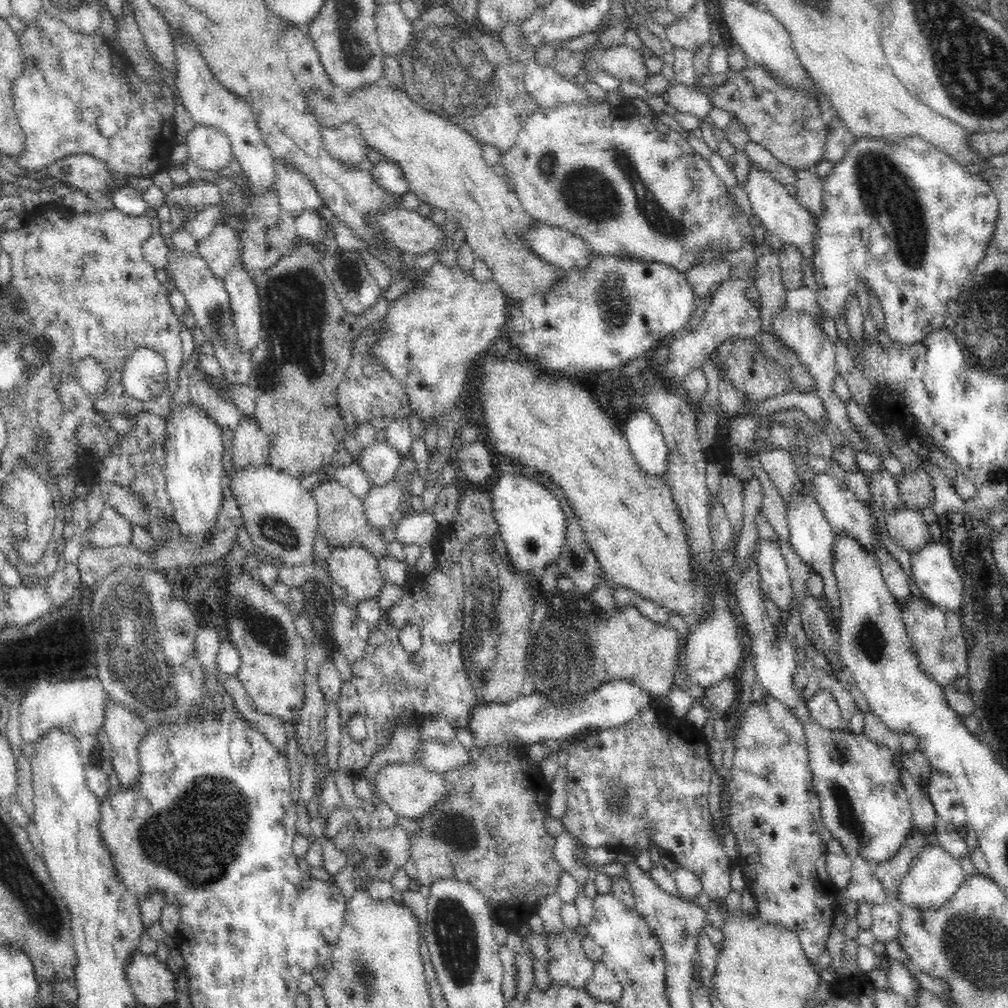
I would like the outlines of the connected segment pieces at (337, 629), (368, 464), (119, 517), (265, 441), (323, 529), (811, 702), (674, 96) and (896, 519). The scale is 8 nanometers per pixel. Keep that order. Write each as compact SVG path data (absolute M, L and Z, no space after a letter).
M335 600L330 628L339 652L345 656L350 664L362 658L370 636L370 628L361 617L359 609L350 608L342 600Z
M377 441L373 446L363 449L359 459L355 460L355 464L367 474L372 487L376 487L393 480L403 458L400 450L387 441Z
M104 506L100 520L88 529L83 538L94 546L116 546L131 544L134 524L126 519L126 515L118 513L113 506Z
M243 415L233 433L232 459L236 473L250 466L268 465L270 441L255 417Z
M324 481L319 486L316 485L311 492L318 505L318 513L320 513L318 534L322 533L324 537L328 537L330 542L334 542L335 546L347 546L353 543L361 545L378 558L386 554L388 542L383 541L382 529L370 525L364 499L356 498L354 496L356 494L350 492L350 488L346 488L340 482L335 481Z
M826 688L815 691L806 704L820 726L830 729L834 733L840 729L848 730L848 723L842 718L834 695Z
M693 82L693 85L674 84L665 90L661 97L679 113L690 114L704 120L708 111L714 108L711 92L715 86L703 87Z
M904 510L896 514L885 514L888 535L908 552L922 550L933 541L929 525L924 522L921 512Z

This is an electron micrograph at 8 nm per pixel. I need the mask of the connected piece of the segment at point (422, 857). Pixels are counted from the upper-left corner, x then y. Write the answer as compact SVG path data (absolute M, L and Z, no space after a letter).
M502 743L490 746L486 745L482 748L474 747L469 749L469 751L471 757L465 765L445 773L446 780L449 780L450 784L454 784L449 797L445 801L442 801L433 811L430 811L427 815L416 820L419 829L411 836L409 859L406 861L404 870L410 879L418 882L419 886L429 887L433 882L443 877L465 880L473 884L474 888L477 888L478 892L482 893L482 896L486 896L490 904L496 906L496 914L498 914L504 922L510 922L510 920L516 920L516 918L520 918L520 916L524 916L524 914L530 914L530 910L536 908L539 898L554 894L557 890L560 875L565 871L562 865L555 859L554 847L556 839L544 830L544 822L542 822L542 820L549 815L548 799L550 798L552 781L541 766L530 765L530 761L527 759L527 752L520 746Z

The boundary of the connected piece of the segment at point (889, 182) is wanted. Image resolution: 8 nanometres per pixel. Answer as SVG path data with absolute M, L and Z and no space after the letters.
M917 136L902 139L901 143L898 144L868 137L855 138L852 146L846 151L844 158L835 163L832 172L824 179L823 211L819 219L816 220L818 230L815 236L813 265L815 266L815 282L819 285L815 292L815 298L822 312L836 322L845 311L848 296L854 295L857 292L859 282L864 281L867 292L869 290L873 291L873 294L881 303L885 316L885 330L891 339L898 340L903 344L922 342L922 339L926 338L930 333L944 328L944 320L948 316L946 304L950 300L957 300L958 296L964 293L969 284L969 274L973 275L977 266L982 264L984 258L988 256L989 246L995 235L996 223L999 217L999 202L992 187L984 179L970 173L953 156L942 152L937 146Z

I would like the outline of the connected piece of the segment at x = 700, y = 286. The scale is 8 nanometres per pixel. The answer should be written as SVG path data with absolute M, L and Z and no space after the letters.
M717 259L692 266L685 272L686 280L699 298L705 298L710 292L718 289L723 280L732 276L730 261Z

